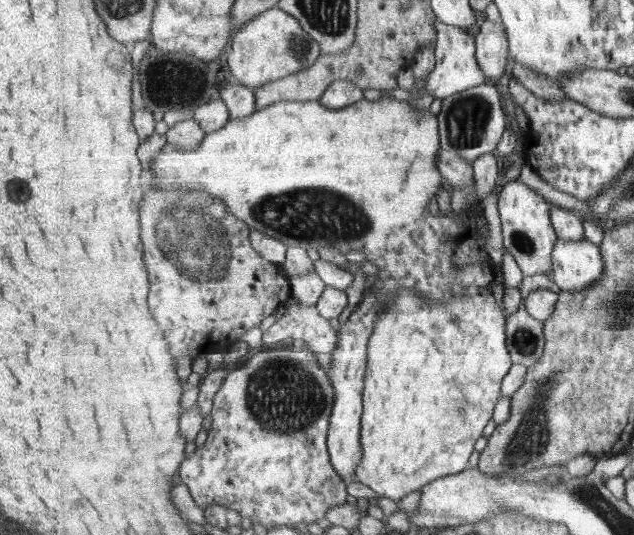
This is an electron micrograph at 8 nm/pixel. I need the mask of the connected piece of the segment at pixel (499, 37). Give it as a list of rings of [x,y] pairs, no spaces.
[[[487,19],[478,26],[477,60],[484,70],[486,77],[502,77],[508,63],[509,37],[505,26],[500,23],[492,23]]]

